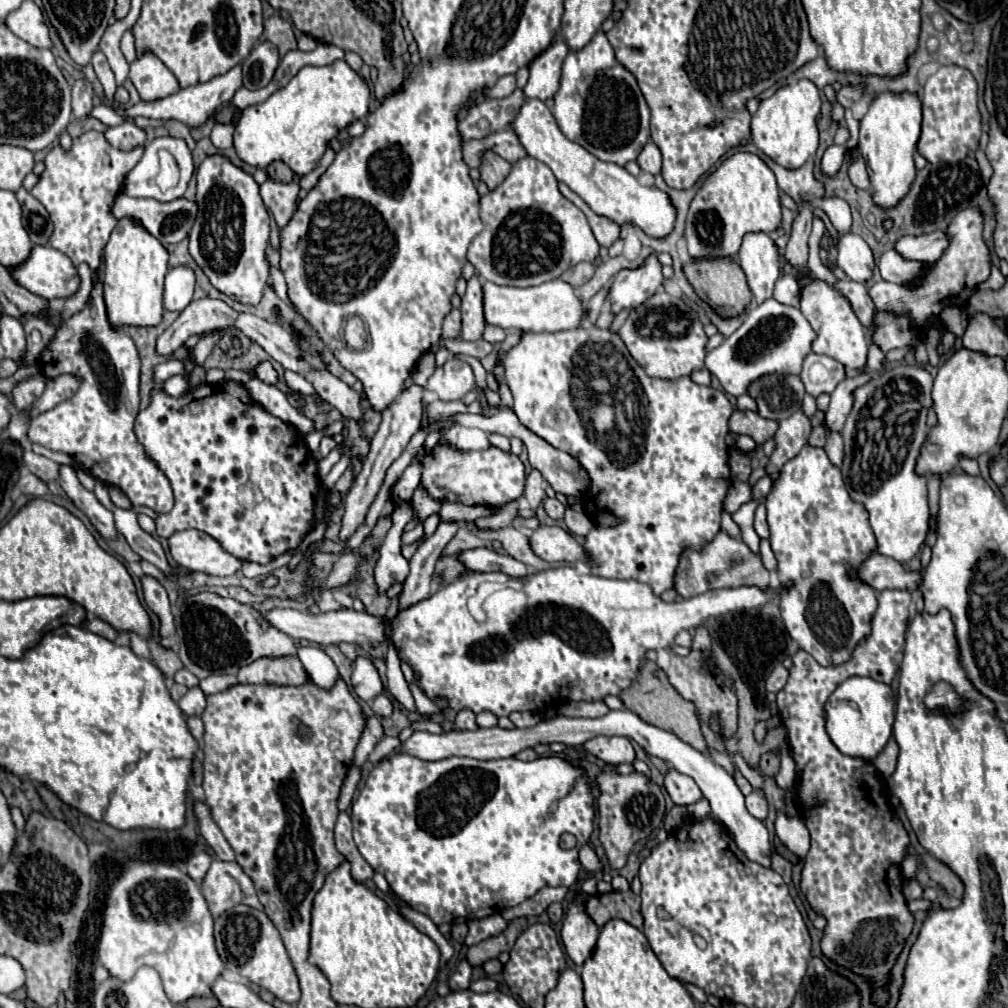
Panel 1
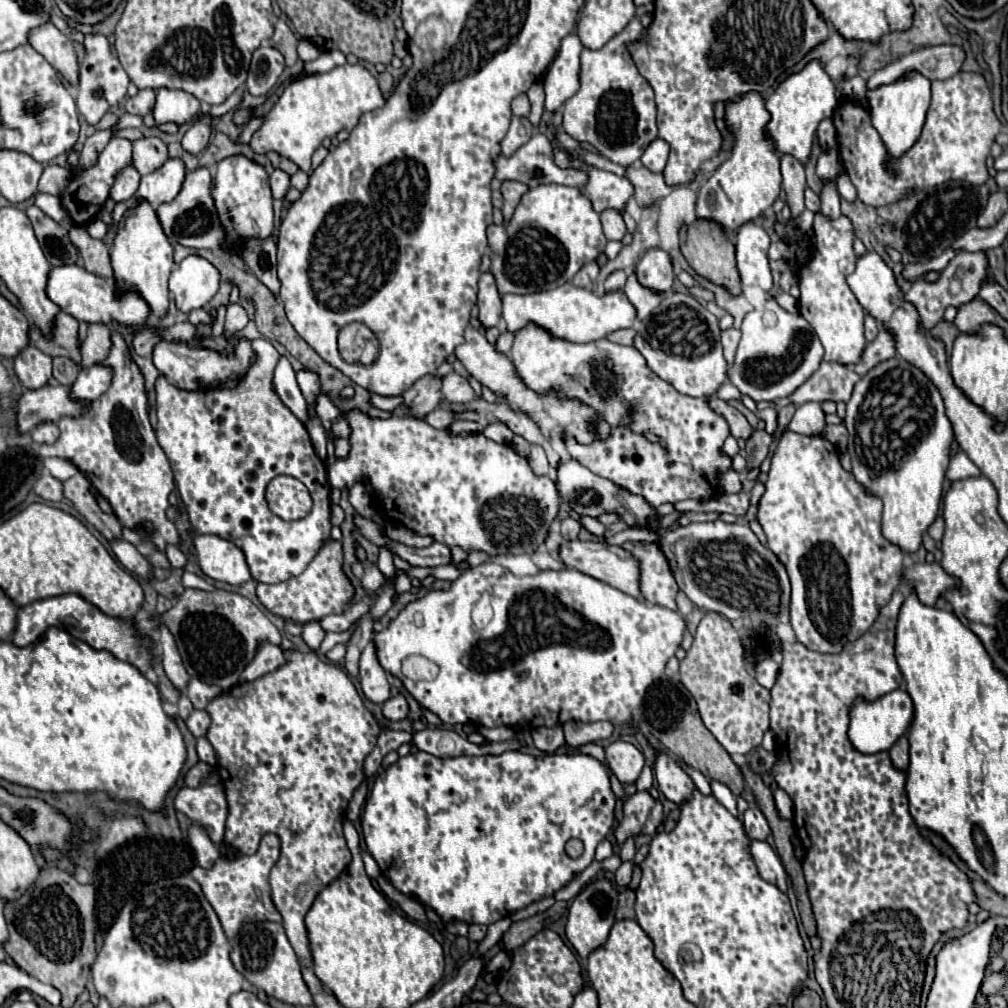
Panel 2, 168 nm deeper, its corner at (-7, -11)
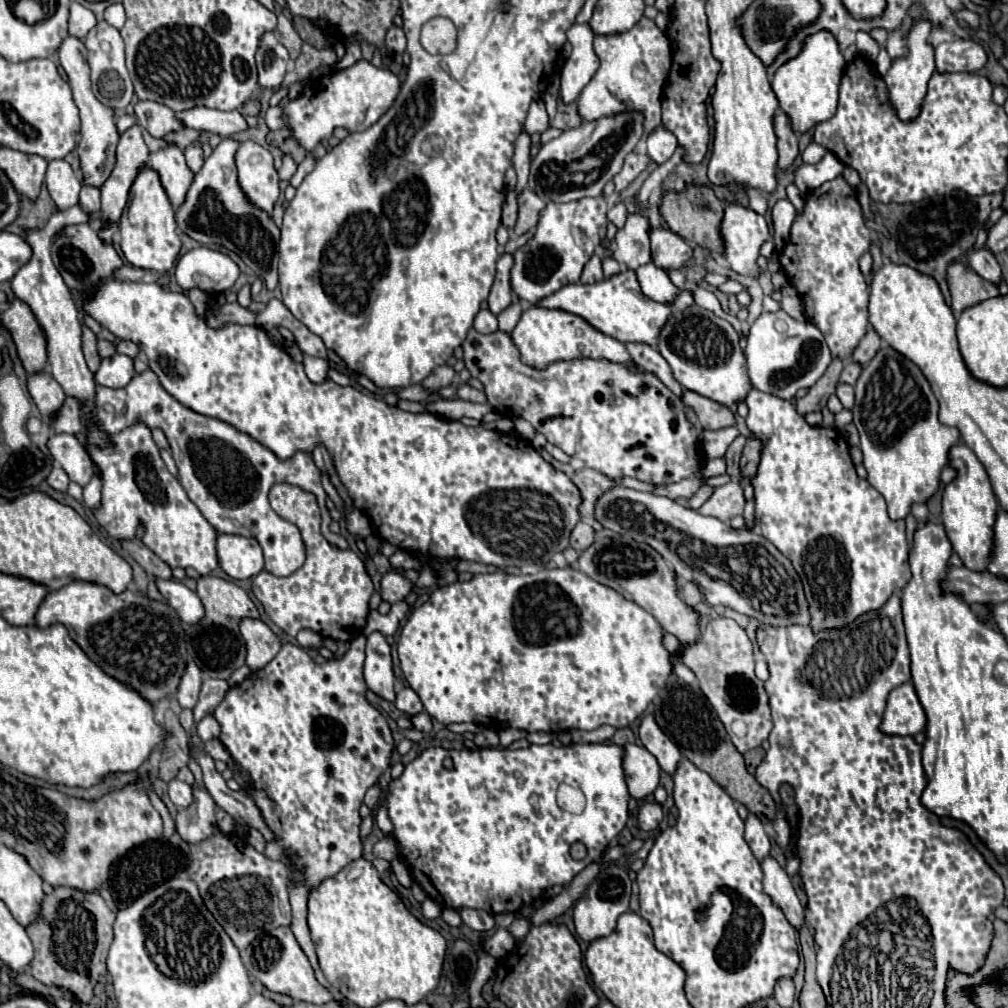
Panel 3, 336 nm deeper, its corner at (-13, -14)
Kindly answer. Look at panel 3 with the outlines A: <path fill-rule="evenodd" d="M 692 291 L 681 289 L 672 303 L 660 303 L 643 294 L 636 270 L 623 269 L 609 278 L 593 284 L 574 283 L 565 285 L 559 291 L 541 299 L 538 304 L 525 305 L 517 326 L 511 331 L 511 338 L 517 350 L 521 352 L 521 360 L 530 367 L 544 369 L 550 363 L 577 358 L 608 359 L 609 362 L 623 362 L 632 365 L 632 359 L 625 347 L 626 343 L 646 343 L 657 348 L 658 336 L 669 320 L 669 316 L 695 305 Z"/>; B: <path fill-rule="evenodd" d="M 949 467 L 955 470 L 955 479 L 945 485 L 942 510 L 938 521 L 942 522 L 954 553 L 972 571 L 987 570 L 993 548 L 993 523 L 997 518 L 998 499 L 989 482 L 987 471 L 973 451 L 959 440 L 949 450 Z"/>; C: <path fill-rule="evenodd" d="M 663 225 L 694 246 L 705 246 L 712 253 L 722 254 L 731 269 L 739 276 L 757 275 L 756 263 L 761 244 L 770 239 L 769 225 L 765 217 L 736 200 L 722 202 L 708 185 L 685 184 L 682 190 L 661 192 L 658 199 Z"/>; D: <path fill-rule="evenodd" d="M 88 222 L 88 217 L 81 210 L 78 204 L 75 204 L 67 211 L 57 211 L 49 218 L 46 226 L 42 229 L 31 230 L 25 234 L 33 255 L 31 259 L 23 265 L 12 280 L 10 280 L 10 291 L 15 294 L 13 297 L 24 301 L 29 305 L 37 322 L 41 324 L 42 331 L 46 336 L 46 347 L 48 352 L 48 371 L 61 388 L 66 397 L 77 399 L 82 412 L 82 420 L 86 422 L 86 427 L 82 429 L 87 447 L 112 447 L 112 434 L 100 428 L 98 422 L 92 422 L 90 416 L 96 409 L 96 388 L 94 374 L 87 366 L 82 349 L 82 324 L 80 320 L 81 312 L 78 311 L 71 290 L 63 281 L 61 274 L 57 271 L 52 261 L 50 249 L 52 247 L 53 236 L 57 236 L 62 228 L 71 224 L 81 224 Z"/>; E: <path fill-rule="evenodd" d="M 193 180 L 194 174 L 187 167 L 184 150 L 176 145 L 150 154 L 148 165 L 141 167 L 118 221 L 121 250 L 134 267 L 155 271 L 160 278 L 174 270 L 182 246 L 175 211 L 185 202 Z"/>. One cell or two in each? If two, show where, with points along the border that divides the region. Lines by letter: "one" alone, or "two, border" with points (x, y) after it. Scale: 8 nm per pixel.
A: two, border (537, 305), (546, 308), (561, 308), (578, 314), (604, 334), (612, 336), (624, 344)
B: one
C: two, border (724, 202), (722, 218), (718, 228), (722, 242), (722, 253)
D: one
E: two, border (148, 163), (160, 178), (165, 194), (175, 210)

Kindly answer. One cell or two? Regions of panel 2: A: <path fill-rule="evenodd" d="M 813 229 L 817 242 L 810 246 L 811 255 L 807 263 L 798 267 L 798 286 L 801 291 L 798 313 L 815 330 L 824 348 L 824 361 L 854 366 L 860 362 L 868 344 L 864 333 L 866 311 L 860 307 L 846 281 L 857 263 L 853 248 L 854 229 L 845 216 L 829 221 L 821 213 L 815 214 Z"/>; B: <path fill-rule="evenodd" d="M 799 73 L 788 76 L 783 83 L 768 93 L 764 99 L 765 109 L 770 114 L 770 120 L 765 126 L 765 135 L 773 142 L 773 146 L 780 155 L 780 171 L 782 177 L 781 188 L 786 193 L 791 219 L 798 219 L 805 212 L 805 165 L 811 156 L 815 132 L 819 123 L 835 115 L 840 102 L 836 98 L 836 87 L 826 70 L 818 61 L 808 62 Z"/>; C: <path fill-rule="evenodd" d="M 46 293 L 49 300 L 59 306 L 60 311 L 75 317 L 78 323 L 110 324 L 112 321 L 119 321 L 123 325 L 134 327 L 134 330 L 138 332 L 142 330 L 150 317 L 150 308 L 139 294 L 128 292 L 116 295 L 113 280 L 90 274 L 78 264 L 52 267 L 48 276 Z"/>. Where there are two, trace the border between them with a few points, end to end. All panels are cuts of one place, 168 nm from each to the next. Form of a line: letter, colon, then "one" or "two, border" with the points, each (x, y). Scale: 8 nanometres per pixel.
A: one
B: two, border (780, 155), (792, 155), (804, 166)
C: one

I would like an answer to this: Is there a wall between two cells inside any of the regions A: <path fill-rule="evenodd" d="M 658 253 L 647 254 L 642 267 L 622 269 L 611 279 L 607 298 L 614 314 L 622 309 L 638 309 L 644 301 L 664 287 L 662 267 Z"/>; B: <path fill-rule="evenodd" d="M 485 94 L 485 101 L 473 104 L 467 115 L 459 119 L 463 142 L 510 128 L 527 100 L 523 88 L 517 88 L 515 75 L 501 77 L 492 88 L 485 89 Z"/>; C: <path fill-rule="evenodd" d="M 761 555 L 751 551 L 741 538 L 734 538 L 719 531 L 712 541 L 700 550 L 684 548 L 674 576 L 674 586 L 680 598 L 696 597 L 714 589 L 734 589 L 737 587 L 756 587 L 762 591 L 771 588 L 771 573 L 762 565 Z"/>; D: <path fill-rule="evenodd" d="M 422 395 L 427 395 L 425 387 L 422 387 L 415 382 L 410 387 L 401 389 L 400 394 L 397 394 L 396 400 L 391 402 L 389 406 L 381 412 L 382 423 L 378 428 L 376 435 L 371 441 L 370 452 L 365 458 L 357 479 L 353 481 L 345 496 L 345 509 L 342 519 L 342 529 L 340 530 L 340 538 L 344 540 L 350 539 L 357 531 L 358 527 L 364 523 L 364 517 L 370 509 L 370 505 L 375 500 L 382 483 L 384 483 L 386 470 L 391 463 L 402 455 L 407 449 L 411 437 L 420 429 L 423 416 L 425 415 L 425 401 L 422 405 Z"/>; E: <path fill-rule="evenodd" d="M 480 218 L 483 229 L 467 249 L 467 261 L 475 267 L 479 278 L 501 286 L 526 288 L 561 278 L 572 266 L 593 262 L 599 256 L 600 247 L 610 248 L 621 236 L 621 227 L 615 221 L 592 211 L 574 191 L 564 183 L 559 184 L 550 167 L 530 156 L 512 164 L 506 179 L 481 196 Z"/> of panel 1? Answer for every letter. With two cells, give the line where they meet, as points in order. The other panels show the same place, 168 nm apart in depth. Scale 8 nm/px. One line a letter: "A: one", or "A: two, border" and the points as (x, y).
A: one
B: two, border (517, 88), (502, 98), (487, 98)
C: one
D: one
E: two, border (559, 184), (558, 189), (581, 210), (593, 236), (601, 246)

